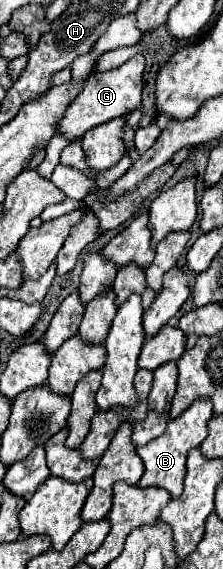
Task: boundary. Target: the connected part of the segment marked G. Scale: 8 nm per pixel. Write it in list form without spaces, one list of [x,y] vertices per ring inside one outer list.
[[[138,53],[132,59],[128,59],[124,65],[104,71],[104,73],[92,73],[86,79],[84,89],[76,95],[76,99],[68,105],[66,113],[62,115],[62,119],[56,125],[56,133],[64,135],[70,143],[72,141],[80,141],[84,137],[84,133],[100,123],[106,123],[110,119],[116,119],[124,113],[134,111],[136,107],[140,107],[140,99],[142,99],[142,75],[144,75],[144,57]]]

